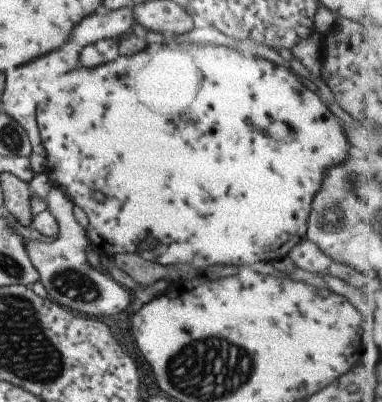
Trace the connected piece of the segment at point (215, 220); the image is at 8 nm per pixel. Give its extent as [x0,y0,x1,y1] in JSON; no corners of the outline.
[36,41,351,267]

